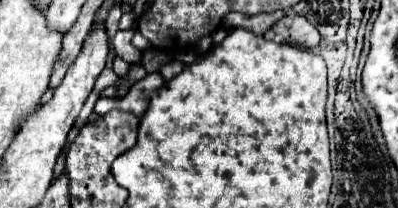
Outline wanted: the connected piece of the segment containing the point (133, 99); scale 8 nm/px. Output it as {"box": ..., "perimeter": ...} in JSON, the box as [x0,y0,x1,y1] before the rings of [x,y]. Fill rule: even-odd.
{"box":[94,73,164,119],"perimeter":[[[150,73],[144,79],[140,79],[138,83],[134,83],[134,87],[130,87],[130,91],[124,97],[100,97],[98,103],[94,105],[94,111],[108,113],[112,109],[118,109],[118,111],[128,111],[140,119],[150,105],[152,93],[158,91],[162,85],[164,85],[162,75]]]}

